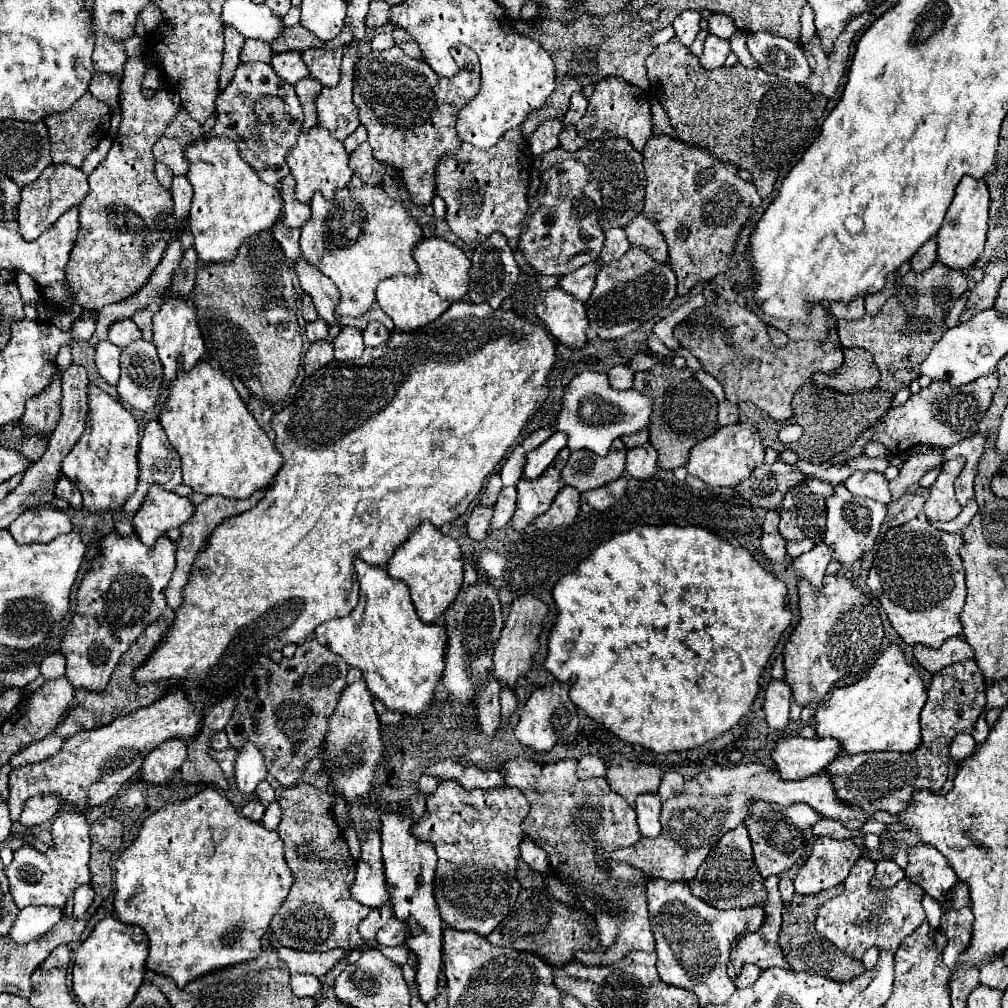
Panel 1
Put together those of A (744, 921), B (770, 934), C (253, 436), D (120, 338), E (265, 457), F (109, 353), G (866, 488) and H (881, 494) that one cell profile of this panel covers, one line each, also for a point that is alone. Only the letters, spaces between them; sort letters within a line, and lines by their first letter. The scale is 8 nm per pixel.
A
B
C E
D
F
G H

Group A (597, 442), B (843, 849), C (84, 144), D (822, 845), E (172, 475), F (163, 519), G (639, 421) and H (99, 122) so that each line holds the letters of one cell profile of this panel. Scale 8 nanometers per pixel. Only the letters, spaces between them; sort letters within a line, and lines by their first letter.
A G
B D
C H
E
F

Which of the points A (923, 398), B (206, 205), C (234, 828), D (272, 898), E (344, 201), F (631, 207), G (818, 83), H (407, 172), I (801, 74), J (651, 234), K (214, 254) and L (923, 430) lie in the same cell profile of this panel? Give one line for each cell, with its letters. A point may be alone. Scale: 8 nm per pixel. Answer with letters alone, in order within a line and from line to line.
A L
B K
C D
E
F
G
H
I
J

